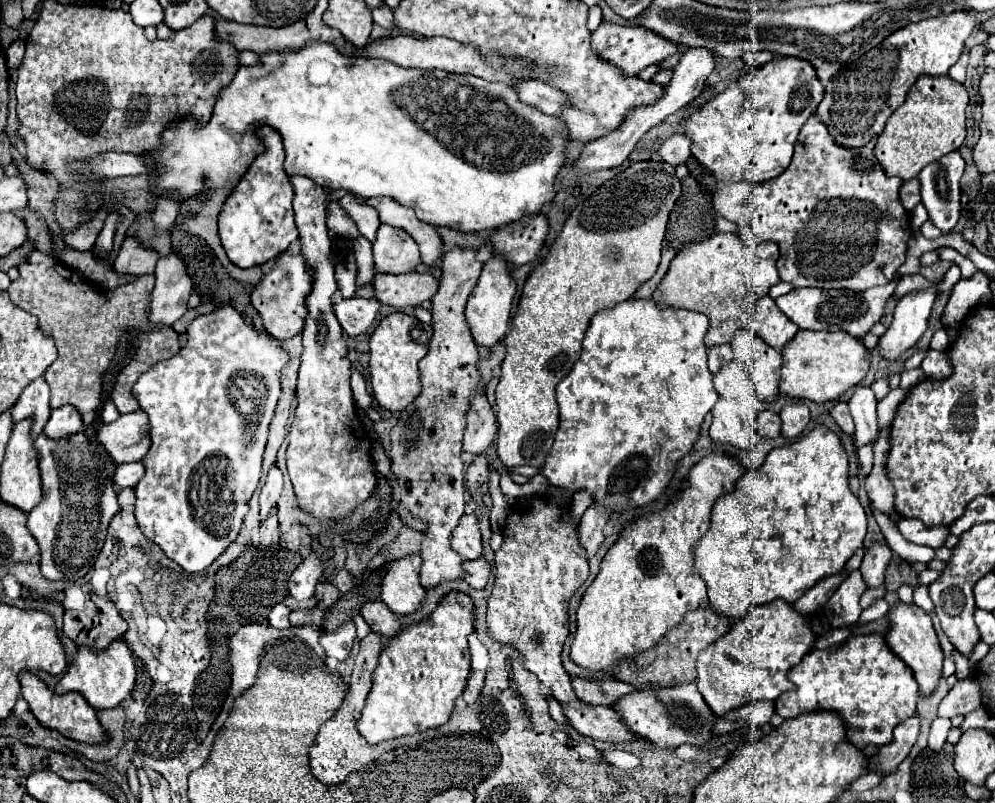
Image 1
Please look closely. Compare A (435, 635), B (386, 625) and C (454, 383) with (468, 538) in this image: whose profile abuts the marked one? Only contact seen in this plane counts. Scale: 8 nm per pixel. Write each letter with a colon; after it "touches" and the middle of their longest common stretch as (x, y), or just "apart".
A: apart
B: apart
C: touches (450, 540)

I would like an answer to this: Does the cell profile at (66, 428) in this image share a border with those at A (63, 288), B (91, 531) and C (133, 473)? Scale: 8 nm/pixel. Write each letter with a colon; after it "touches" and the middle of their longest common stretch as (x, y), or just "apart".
A: touches (70, 405)
B: touches (63, 437)
C: apart

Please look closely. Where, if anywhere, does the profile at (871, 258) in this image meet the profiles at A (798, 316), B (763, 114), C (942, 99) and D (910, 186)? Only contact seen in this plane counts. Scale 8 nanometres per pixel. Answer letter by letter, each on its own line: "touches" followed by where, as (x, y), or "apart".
A: touches (825, 288)
B: touches (774, 176)
C: touches (881, 164)
D: touches (900, 200)

